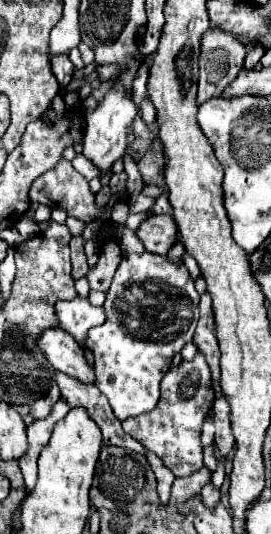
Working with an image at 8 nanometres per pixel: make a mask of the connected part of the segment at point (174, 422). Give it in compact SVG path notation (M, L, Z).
M197 353L191 361L181 361L177 367L171 367L163 381L161 381L161 399L159 405L139 417L129 417L123 421L123 429L125 433L129 433L133 439L137 439L145 449L153 451L171 471L175 477L185 477L191 475L195 471L199 471L203 467L203 445L199 439L201 433L201 425L207 419L211 407L213 407L213 387L211 387L211 375L207 369L207 361L203 357L203 353Z

